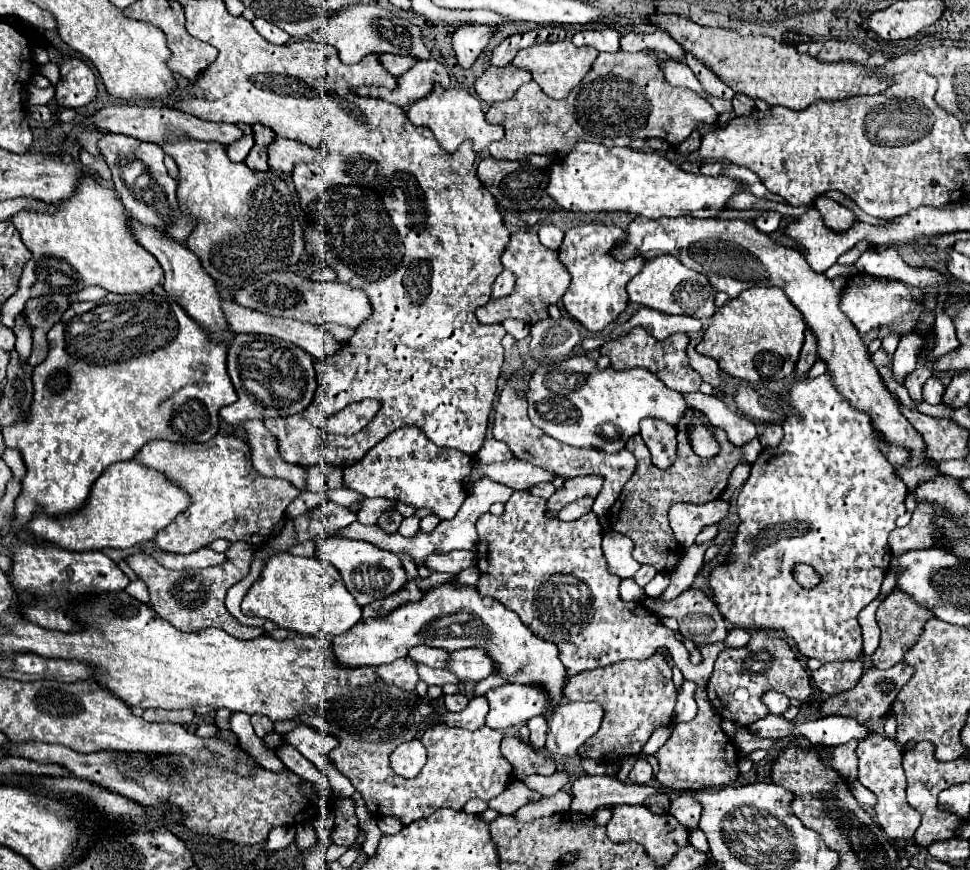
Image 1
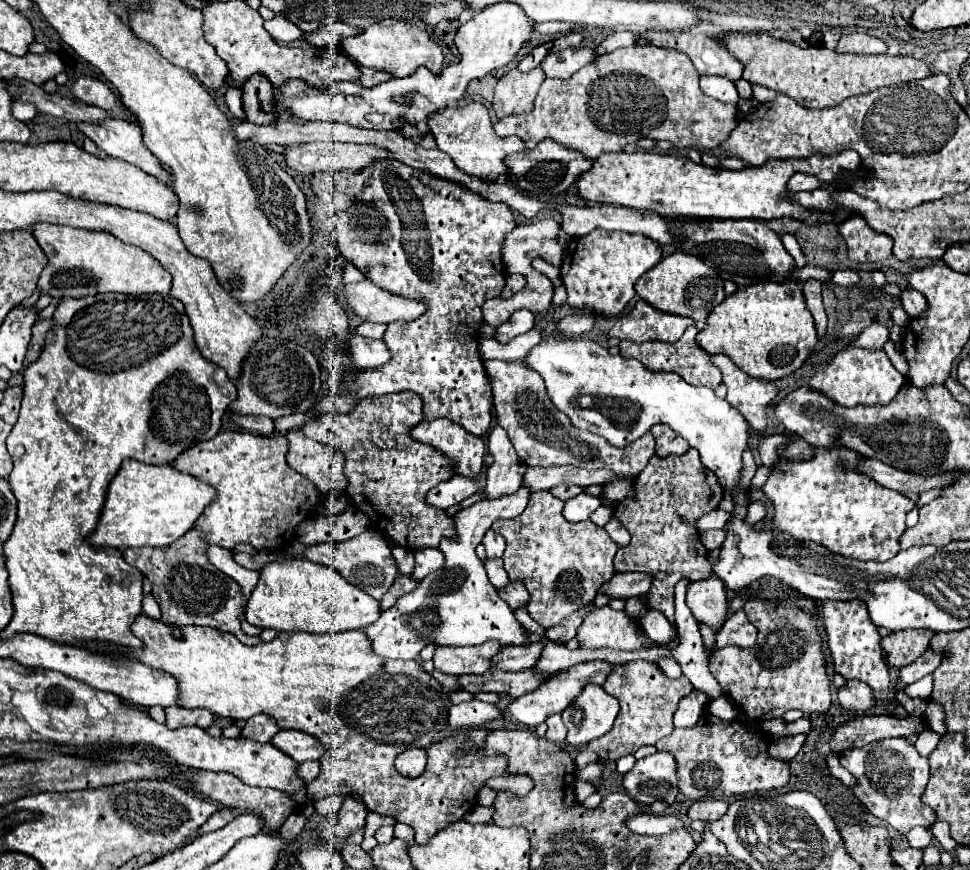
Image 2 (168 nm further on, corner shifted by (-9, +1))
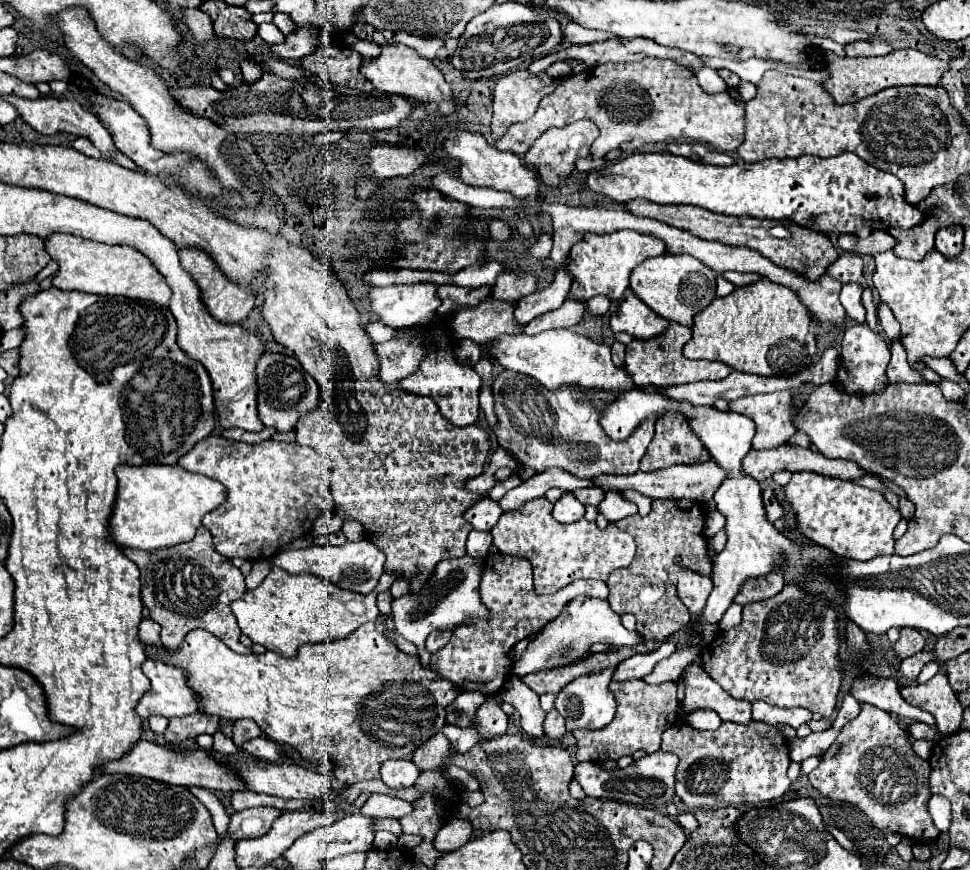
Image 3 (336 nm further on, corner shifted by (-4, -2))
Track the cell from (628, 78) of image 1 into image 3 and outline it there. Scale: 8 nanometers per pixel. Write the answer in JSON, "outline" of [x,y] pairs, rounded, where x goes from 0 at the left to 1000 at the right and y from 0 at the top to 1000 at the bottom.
{"outline":[[[666,66],[658,72],[625,72],[579,91],[573,105],[557,116],[553,132],[540,141],[528,144],[522,155],[511,162],[511,171],[540,178],[567,146],[581,146],[602,134],[612,139],[619,148],[610,180],[623,180],[647,160],[685,164],[711,160],[753,176],[767,164],[769,144],[767,116],[759,116],[748,105],[730,109],[711,79],[701,77],[693,68]]]}

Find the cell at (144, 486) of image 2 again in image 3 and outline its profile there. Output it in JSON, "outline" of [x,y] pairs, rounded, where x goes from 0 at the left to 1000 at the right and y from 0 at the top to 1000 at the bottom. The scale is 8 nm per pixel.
{"outline":[[[186,534],[120,537],[122,571],[113,597],[115,622],[124,629],[163,631],[192,624],[208,603],[208,594],[233,576],[233,560],[212,546],[188,539]]]}

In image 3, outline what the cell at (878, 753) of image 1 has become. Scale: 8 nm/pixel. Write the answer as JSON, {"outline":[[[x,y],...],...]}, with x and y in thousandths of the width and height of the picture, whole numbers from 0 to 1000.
{"outline":[[[889,810],[889,820],[872,831],[862,847],[862,852],[856,856],[856,861],[845,870],[845,879],[833,891],[839,907],[843,907],[849,916],[858,921],[868,921],[885,928],[905,953],[918,953],[922,957],[928,957],[930,962],[948,967],[948,969],[961,969],[967,967],[969,955],[963,951],[959,937],[957,937],[957,918],[959,918],[959,879],[957,875],[944,870],[940,863],[940,854],[932,838],[928,838],[926,829],[909,817],[901,815],[899,810]]]}

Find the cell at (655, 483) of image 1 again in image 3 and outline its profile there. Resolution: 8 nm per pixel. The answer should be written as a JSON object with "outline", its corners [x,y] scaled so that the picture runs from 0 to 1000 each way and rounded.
{"outline":[[[674,574],[670,592],[639,597],[637,606],[654,617],[658,631],[652,649],[629,659],[625,668],[629,677],[627,691],[635,705],[652,705],[656,709],[656,725],[664,737],[682,739],[711,716],[711,705],[697,684],[699,656],[709,652],[726,663],[734,659],[734,645],[728,636],[726,587],[722,587],[718,576]]]}

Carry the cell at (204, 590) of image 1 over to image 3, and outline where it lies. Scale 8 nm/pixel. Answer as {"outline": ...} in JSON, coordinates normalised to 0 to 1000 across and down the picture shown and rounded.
{"outline":[[[206,606],[202,617],[181,629],[146,633],[130,629],[128,638],[144,654],[146,693],[155,702],[155,711],[167,721],[167,741],[171,748],[188,744],[190,732],[198,723],[212,723],[227,732],[239,748],[256,751],[258,746],[247,739],[247,723],[243,709],[237,705],[237,691],[252,684],[252,661],[239,645],[227,638],[219,626],[219,615]]]}

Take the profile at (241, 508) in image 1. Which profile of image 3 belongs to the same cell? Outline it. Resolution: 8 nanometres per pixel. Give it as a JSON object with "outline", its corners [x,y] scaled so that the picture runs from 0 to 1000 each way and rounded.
{"outline":[[[216,500],[206,509],[202,509],[200,516],[196,516],[184,530],[184,534],[194,541],[208,544],[216,551],[225,551],[235,562],[235,576],[208,597],[208,603],[221,617],[223,633],[235,643],[249,640],[266,645],[280,640],[287,631],[295,629],[299,622],[318,615],[328,594],[344,587],[340,562],[340,528],[322,514],[309,514],[307,509],[287,509],[280,505],[266,511],[256,511]]]}

